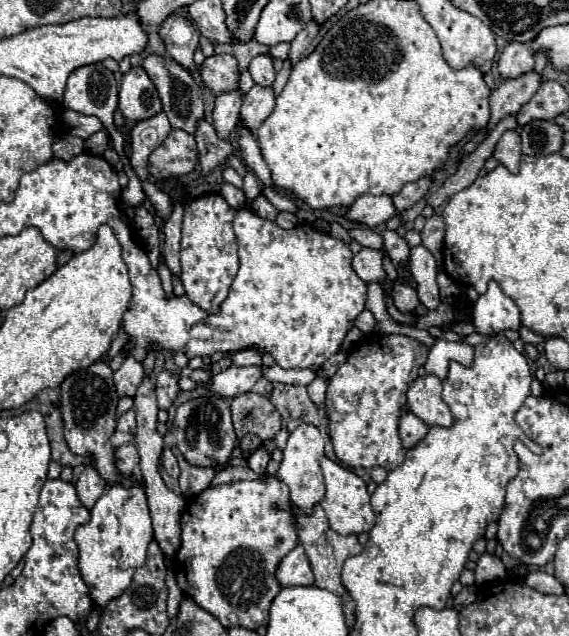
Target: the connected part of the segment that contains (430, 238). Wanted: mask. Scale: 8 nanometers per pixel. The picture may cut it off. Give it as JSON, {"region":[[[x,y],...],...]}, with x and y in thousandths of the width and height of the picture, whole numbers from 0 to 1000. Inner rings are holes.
{"region":[[[759,338],[756,344],[749,344],[749,354],[742,360],[742,385],[749,392],[756,392],[763,401],[777,398],[777,385],[780,385],[780,347],[770,338]]]}

